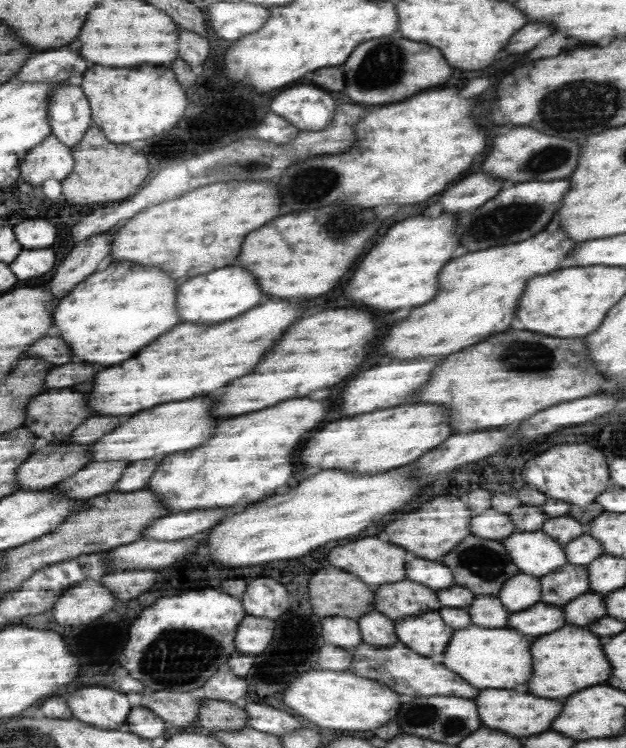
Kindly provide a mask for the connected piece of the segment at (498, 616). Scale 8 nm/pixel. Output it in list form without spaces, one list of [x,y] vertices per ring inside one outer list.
[[[476,596],[468,608],[468,614],[473,624],[482,628],[504,628],[508,620],[508,612],[500,600],[490,596]]]

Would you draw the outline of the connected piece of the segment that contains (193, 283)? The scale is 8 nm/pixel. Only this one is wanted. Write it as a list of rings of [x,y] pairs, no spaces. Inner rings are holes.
[[[218,268],[216,271],[208,272],[180,281],[179,290],[182,290],[182,296],[178,296],[178,308],[182,308],[182,320],[184,322],[200,322],[200,324],[222,324],[226,320],[232,320],[240,316],[242,312],[248,312],[254,308],[260,298],[262,290],[256,284],[254,276],[240,268]]]

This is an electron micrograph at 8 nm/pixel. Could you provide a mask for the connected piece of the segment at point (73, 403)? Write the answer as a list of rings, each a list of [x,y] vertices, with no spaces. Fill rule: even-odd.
[[[64,388],[64,390],[48,390],[42,396],[38,396],[38,400],[34,400],[34,404],[30,404],[30,420],[26,420],[26,422],[28,422],[28,428],[34,428],[34,432],[40,438],[60,440],[72,433],[72,430],[76,429],[78,424],[82,424],[88,416],[90,416],[90,412],[86,408],[84,396],[80,392],[72,392],[72,390]]]

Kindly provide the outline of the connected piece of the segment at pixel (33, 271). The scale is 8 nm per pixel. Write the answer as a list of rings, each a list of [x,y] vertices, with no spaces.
[[[50,248],[26,250],[22,252],[22,256],[18,256],[14,264],[10,264],[10,268],[18,272],[18,280],[30,280],[30,278],[38,278],[50,272],[54,268],[54,262],[56,262],[56,252]]]

